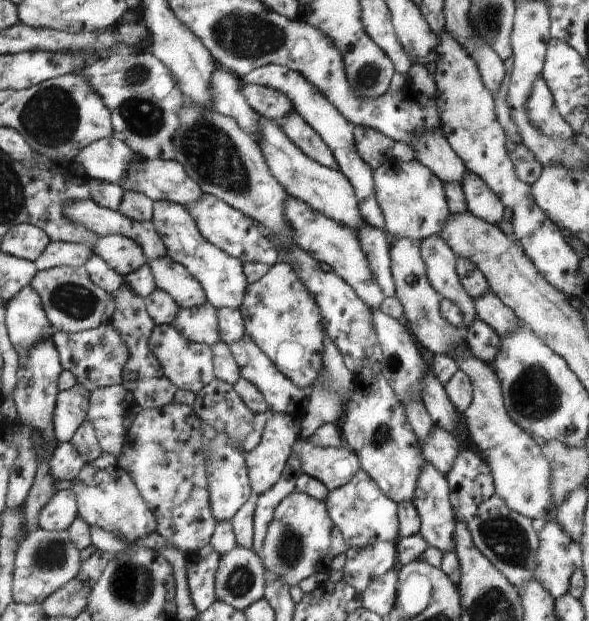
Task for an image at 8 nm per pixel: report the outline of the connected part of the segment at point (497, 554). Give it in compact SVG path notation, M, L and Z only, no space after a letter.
M462 449L455 457L455 465L445 476L449 485L449 500L459 521L467 523L475 547L491 565L523 593L523 585L533 579L535 555L539 539L532 527L532 520L512 511L495 493L495 483L489 465L469 449Z

